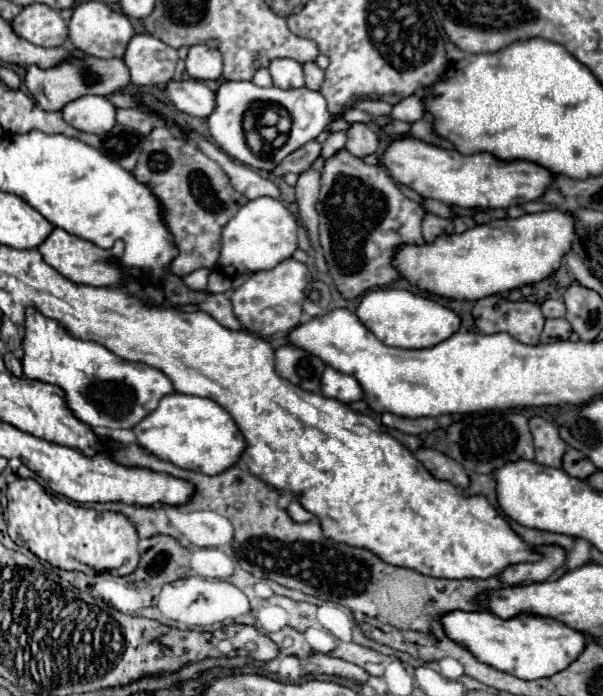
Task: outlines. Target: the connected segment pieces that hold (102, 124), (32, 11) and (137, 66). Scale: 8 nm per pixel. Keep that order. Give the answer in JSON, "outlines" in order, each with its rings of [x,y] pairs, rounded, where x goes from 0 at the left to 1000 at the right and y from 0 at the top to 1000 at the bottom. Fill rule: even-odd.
{"outlines":[[[[139,136],[123,142],[103,159],[106,174],[119,182],[143,191],[172,191],[192,180],[192,154],[179,145],[179,139]]],[[[70,4],[36,10],[33,22],[20,27],[20,42],[30,53],[66,68],[96,68],[113,56],[109,30],[93,13]]],[[[235,47],[216,56],[202,85],[216,99],[216,116],[222,122],[272,122],[289,111],[295,73]]]]}

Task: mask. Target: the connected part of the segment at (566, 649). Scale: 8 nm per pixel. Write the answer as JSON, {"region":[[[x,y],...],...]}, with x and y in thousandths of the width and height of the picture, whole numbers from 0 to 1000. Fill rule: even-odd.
{"region":[[[753,875],[730,886],[736,909],[753,924],[783,935],[789,947],[823,958],[826,964],[856,970],[859,976],[899,976],[939,961],[968,932],[972,912],[949,907],[922,889],[862,881],[846,889],[829,889],[813,878],[763,878]]]}

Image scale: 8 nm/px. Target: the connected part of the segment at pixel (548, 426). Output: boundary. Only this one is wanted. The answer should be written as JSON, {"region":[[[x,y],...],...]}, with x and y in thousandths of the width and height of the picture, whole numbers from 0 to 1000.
{"region":[[[882,599],[876,605],[882,628],[886,628],[886,642],[889,642],[889,665],[905,668],[905,671],[929,671],[932,668],[932,654],[942,645],[942,639],[929,631],[925,616],[919,619],[919,608],[899,602],[899,599]]]}

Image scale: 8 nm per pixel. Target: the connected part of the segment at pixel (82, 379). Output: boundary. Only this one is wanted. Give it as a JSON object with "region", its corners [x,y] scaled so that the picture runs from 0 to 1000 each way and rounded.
{"region":[[[56,444],[43,450],[40,478],[40,539],[103,556],[123,596],[156,616],[219,616],[262,585],[272,568],[289,562],[269,533],[239,522],[206,519],[159,490],[123,487],[90,458]]]}

